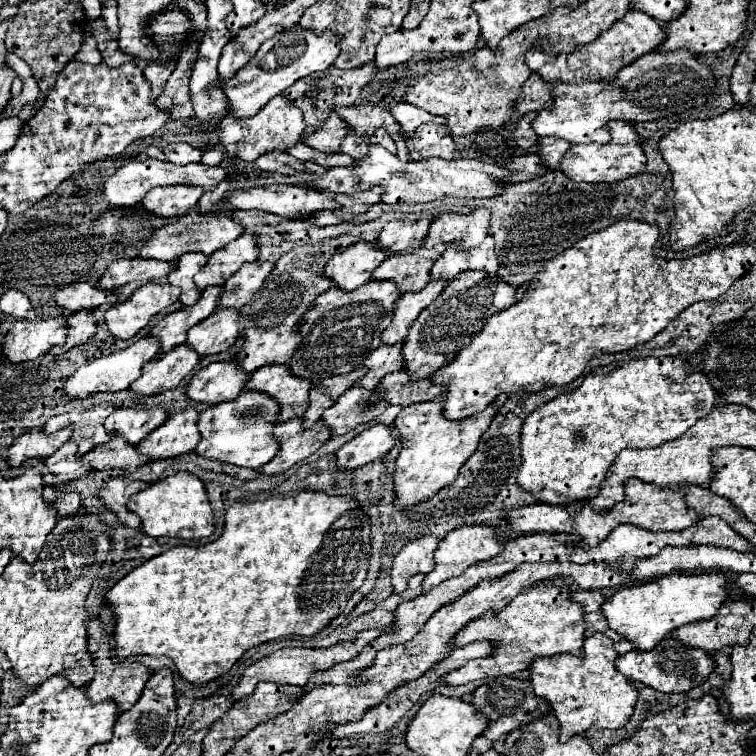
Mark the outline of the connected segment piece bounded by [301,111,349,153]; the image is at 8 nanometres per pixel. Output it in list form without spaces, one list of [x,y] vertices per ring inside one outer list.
[[[333,111],[331,117],[327,117],[327,121],[323,121],[321,129],[311,133],[309,137],[301,137],[301,141],[313,149],[337,149],[339,153],[339,145],[347,133],[349,125]]]

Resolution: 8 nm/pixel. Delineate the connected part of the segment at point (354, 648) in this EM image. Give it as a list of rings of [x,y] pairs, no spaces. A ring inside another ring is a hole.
[[[389,627],[361,631],[361,633],[357,635],[357,639],[355,639],[355,641],[337,643],[337,645],[331,645],[331,647],[325,647],[325,649],[283,647],[283,649],[279,649],[279,651],[275,651],[275,653],[271,653],[271,655],[267,655],[267,657],[259,659],[259,661],[251,663],[251,665],[245,669],[245,673],[243,673],[243,677],[239,679],[237,687],[231,691],[231,701],[239,701],[239,699],[247,697],[247,695],[257,687],[257,683],[259,683],[259,681],[273,681],[273,683],[299,685],[299,687],[303,687],[303,685],[309,681],[309,677],[311,677],[311,673],[313,673],[313,671],[325,671],[325,669],[333,667],[335,663],[341,663],[341,661],[349,661],[349,659],[353,659],[353,657],[355,657],[355,655],[357,655],[357,653],[359,653],[367,643],[371,643],[375,637],[379,637],[379,635],[381,635],[383,631],[387,631],[387,629],[389,629]]]

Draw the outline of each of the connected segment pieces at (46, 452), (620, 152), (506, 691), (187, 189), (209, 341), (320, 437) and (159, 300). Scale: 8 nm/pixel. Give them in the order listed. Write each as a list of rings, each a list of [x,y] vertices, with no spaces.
[[[71,425],[55,431],[55,433],[43,433],[43,427],[31,429],[23,435],[19,435],[13,445],[9,447],[9,465],[19,467],[23,461],[33,457],[49,457],[53,455],[67,439],[71,437]]]
[[[611,121],[611,125],[607,125],[607,131],[611,131],[611,141],[605,145],[599,145],[599,143],[573,145],[559,163],[561,173],[573,181],[589,181],[589,183],[603,183],[603,181],[613,183],[613,181],[643,173],[645,171],[645,153],[639,145],[639,135],[633,131],[631,123]]]
[[[501,677],[495,681],[487,681],[481,687],[477,687],[471,695],[471,703],[487,717],[489,725],[483,731],[483,737],[487,737],[489,741],[497,741],[501,735],[507,735],[509,731],[523,727],[539,717],[543,717],[545,713],[549,713],[549,703],[543,701],[541,697],[535,697],[531,681],[527,679],[515,679],[515,677]]]
[[[171,185],[171,187],[155,187],[143,197],[143,207],[159,217],[183,215],[193,209],[201,199],[203,189],[191,185]]]
[[[217,309],[211,317],[203,319],[189,331],[187,345],[191,345],[199,355],[221,353],[237,341],[239,319],[239,309]]]
[[[299,417],[291,421],[283,421],[283,425],[275,425],[275,437],[281,441],[281,449],[267,465],[263,465],[263,473],[275,475],[283,473],[295,463],[303,461],[311,453],[315,453],[323,443],[329,441],[331,429],[323,427],[319,431],[319,423],[311,429],[303,429],[303,421]]]
[[[147,283],[139,287],[127,301],[113,305],[105,313],[109,331],[119,339],[131,339],[153,315],[179,299],[181,289],[169,283]]]

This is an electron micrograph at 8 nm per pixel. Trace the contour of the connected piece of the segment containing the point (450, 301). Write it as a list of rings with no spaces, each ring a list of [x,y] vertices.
[[[463,271],[459,277],[455,277],[447,289],[427,307],[419,313],[419,317],[413,321],[409,335],[403,341],[403,357],[405,367],[415,379],[431,377],[437,369],[451,363],[455,355],[471,343],[471,337],[483,329],[487,319],[501,311],[511,307],[517,301],[517,287],[507,285],[505,281],[499,281],[499,277],[489,277],[479,271]]]

